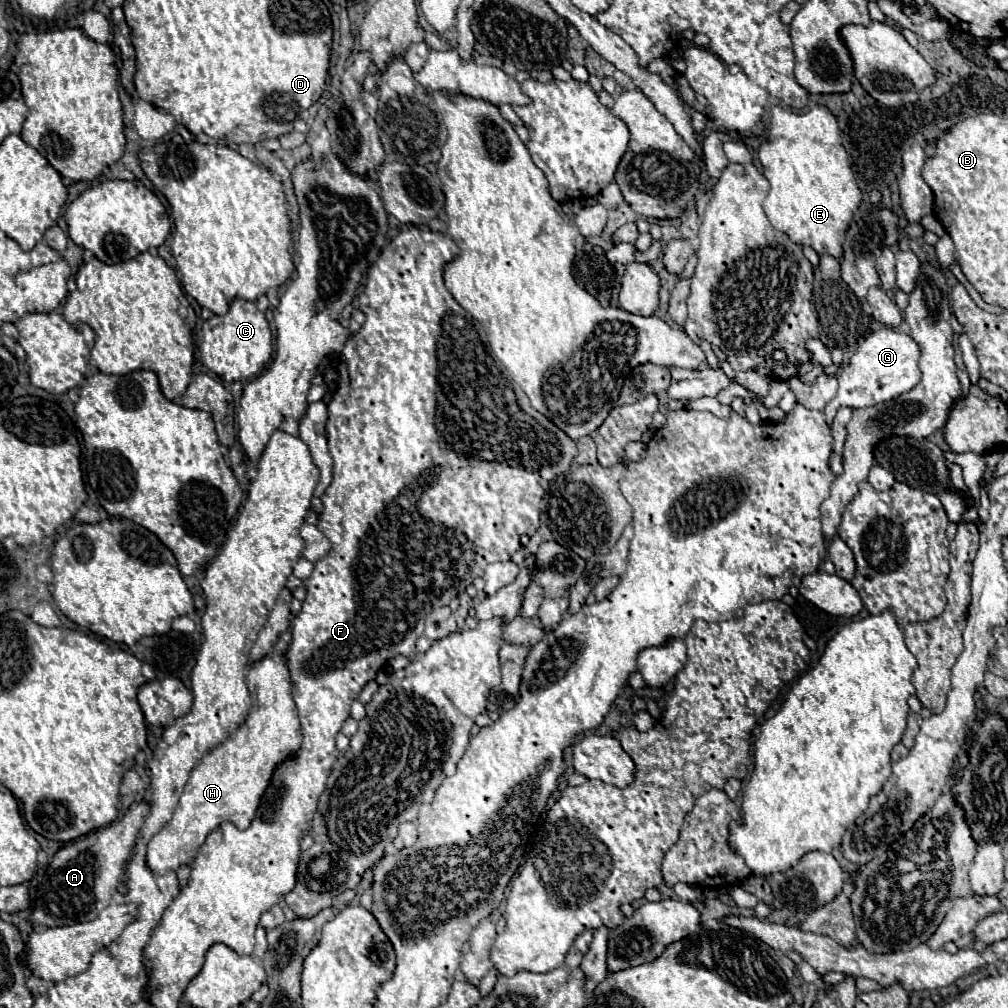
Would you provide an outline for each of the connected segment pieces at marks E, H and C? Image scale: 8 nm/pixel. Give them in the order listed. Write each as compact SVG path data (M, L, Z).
M778 106L772 108L768 142L760 146L758 158L772 186L764 200L764 212L770 224L800 246L810 246L818 254L842 258L842 242L862 202L862 192L838 136L834 116L822 106L806 114Z
M284 632L274 652L252 664L246 676L246 686L252 698L252 708L246 716L246 722L236 728L230 738L226 738L222 744L218 744L198 760L196 768L190 772L172 818L148 842L146 866L154 874L164 876L178 870L180 866L190 864L198 848L204 844L210 828L216 828L222 822L232 822L238 828L248 828L254 812L258 810L262 792L270 782L274 764L278 764L278 760L282 760L286 752L294 752L294 748L298 748L298 744L302 742L298 710L290 692L288 668L282 660L288 642L290 632Z
M240 298L230 304L228 314L206 320L194 341L195 361L208 370L210 368L224 382L234 382L260 374L272 353L272 332L264 312L260 312L254 302Z

